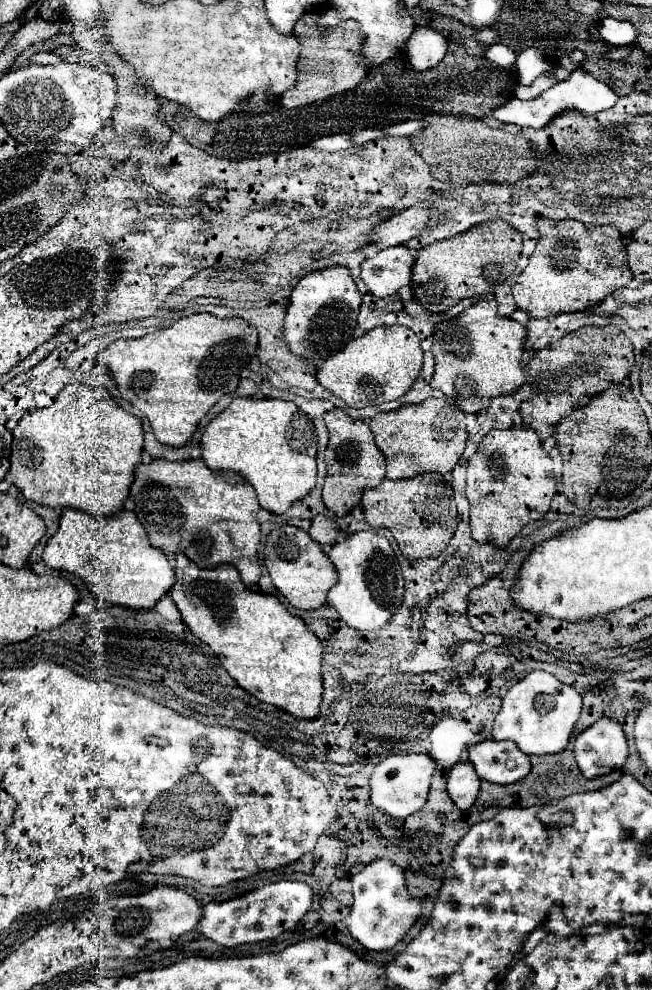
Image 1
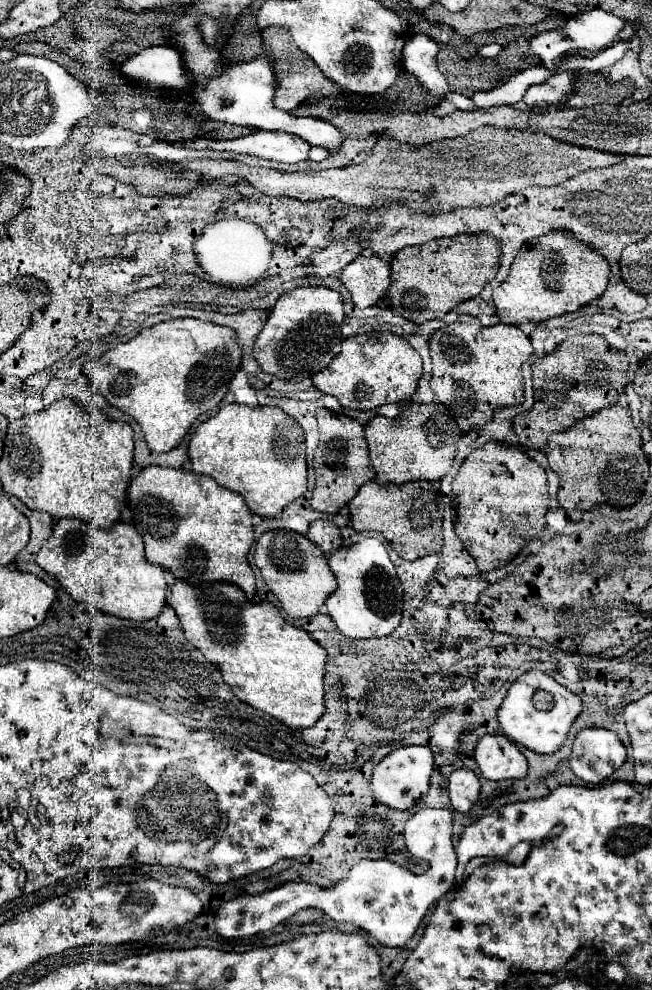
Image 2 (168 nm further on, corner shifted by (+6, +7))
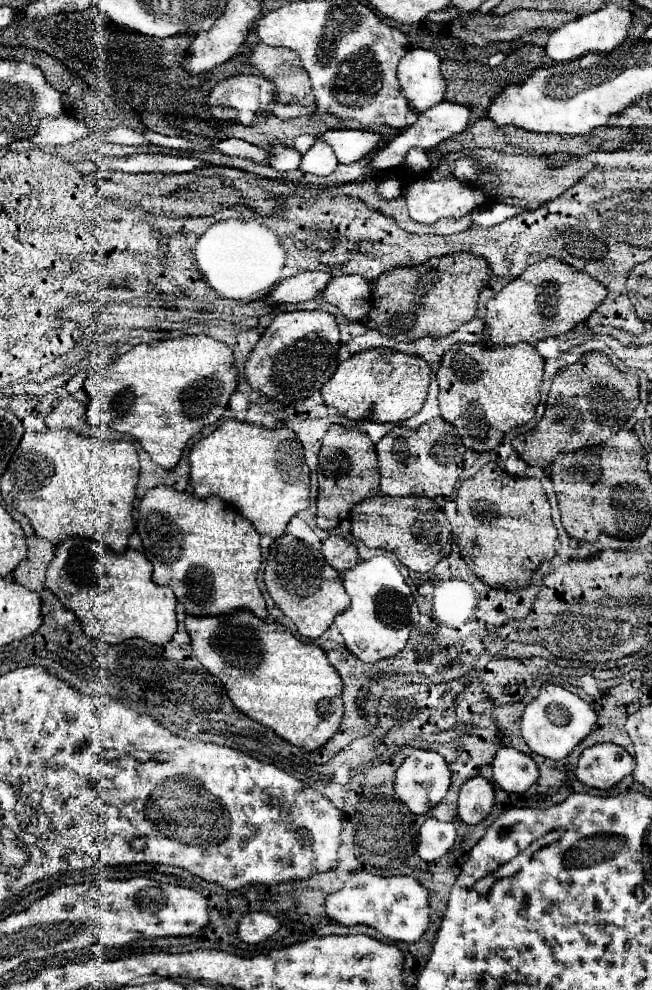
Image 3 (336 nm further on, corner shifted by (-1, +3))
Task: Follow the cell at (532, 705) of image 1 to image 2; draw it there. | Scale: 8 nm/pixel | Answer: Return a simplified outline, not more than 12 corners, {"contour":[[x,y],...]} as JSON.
{"contour":[[541,670],[511,682],[501,732],[539,754],[561,748],[581,698]]}

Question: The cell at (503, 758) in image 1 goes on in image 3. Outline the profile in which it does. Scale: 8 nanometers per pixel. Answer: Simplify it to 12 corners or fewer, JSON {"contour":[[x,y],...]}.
{"contour":[[514,748],[492,762],[494,782],[524,794],[538,780],[536,762]]}

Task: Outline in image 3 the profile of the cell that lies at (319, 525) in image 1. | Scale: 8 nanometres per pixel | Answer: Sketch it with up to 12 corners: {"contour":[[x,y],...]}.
{"contour":[[340,536],[322,542],[326,562],[340,574],[358,562],[356,546]]}

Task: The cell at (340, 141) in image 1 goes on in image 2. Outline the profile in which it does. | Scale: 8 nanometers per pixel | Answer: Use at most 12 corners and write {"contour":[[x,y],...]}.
{"contour":[[259,130],[235,140],[189,140],[187,148],[231,150],[277,162],[307,160],[309,142]]}

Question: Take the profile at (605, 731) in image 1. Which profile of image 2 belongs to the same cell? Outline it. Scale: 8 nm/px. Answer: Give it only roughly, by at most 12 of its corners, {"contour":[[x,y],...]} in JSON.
{"contour":[[607,728],[575,736],[571,770],[597,784],[625,762],[625,746]]}

